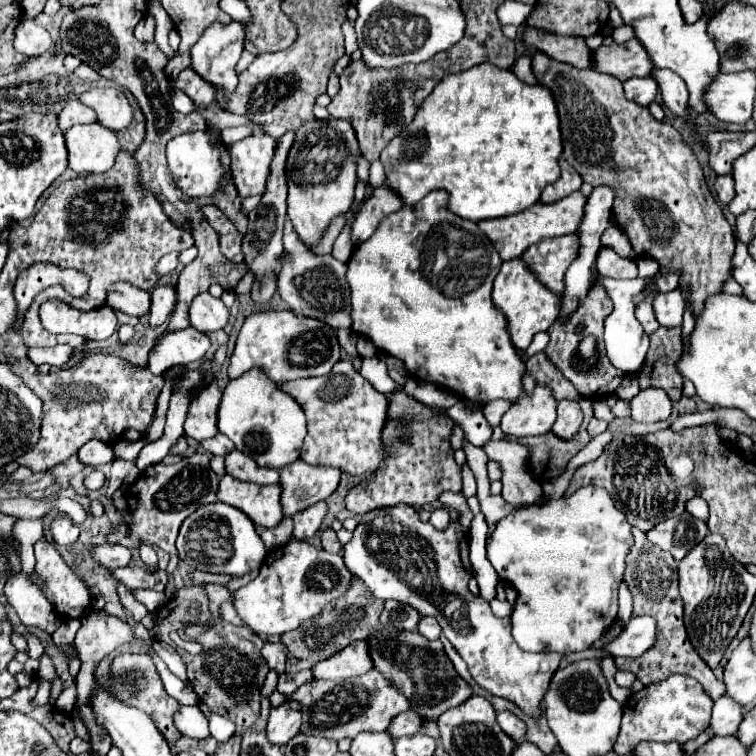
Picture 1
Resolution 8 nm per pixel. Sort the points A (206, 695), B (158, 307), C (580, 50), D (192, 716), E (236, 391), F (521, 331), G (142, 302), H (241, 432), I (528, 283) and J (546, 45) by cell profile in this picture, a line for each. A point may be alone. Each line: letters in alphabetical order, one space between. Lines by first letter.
A
B
C J
D
E H
F I
G

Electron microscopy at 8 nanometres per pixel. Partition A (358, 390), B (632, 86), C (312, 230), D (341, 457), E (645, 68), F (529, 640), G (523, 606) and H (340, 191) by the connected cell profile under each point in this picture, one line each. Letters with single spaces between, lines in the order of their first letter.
A D
B
C H
E
F G

